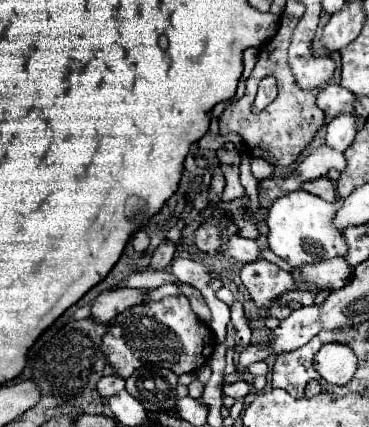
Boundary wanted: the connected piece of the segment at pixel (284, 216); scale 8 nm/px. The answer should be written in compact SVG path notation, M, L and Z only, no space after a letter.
M303 189L291 191L279 199L275 199L273 205L267 207L267 225L269 235L267 243L269 249L287 261L291 267L299 267L305 263L317 263L333 257L341 257L347 253L347 245L343 241L343 233L333 227L333 215L341 207L341 199L337 203L327 203L319 199L317 195L311 195Z

